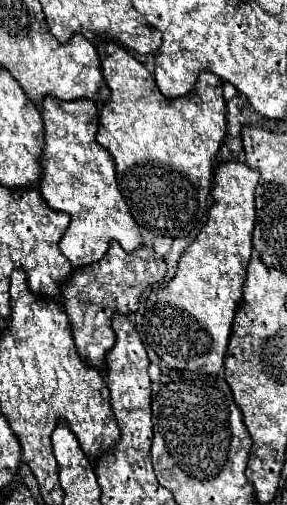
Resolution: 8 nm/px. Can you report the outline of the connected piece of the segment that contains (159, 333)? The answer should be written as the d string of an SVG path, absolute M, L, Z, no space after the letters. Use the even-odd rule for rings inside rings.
M240 161L220 163L214 173L212 197L214 203L208 213L208 221L198 233L198 237L186 247L178 261L176 275L164 287L152 287L146 301L140 303L136 311L136 323L140 321L140 337L150 345L158 357L176 369L190 369L200 373L218 375L224 367L224 355L232 331L234 313L242 301L242 285L246 277L246 267L252 255L252 227L254 227L254 189L258 185L256 169L250 169Z

